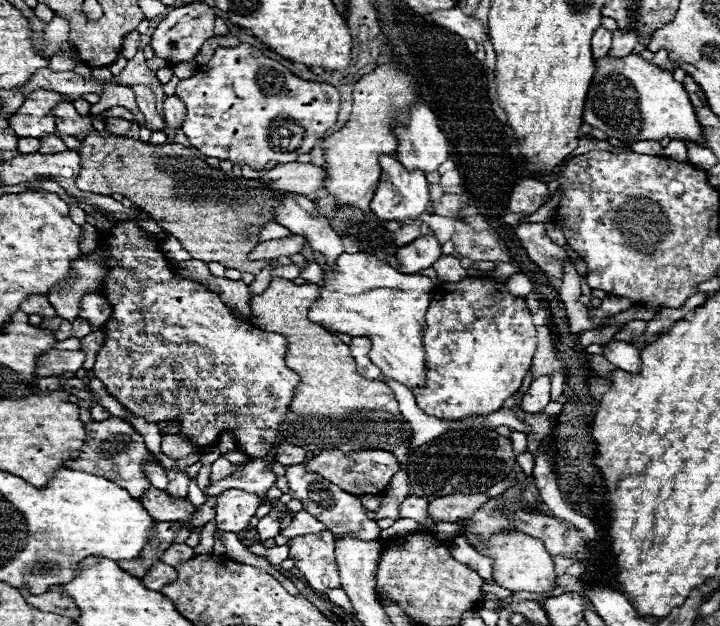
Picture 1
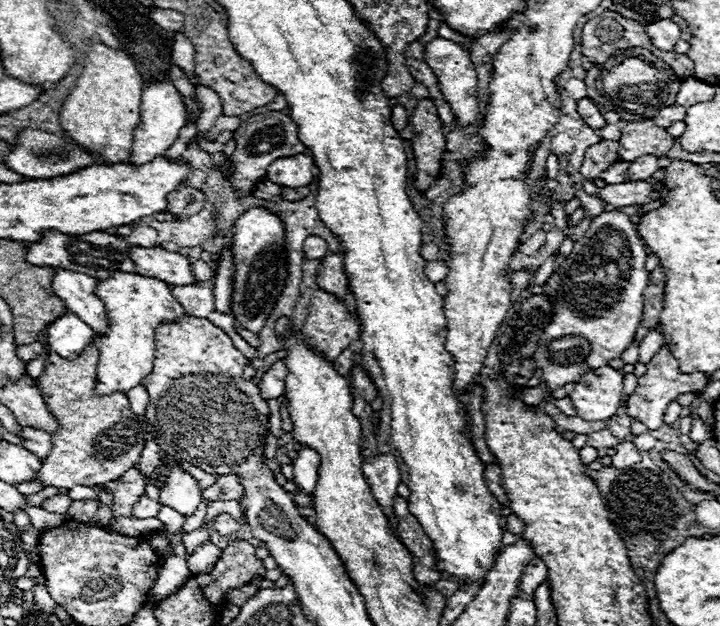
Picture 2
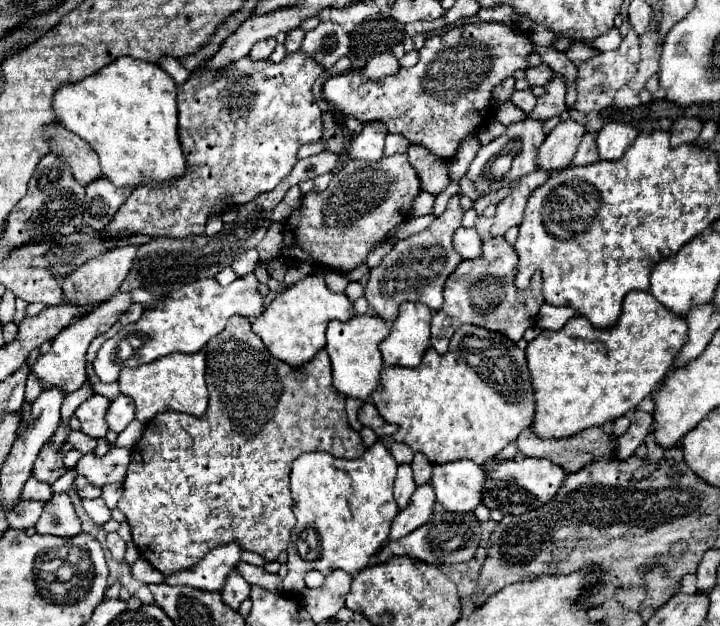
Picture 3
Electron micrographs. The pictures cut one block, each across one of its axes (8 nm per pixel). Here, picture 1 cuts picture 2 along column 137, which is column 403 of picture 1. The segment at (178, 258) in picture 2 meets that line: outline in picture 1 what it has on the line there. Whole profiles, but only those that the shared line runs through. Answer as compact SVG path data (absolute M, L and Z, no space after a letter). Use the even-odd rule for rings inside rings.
M434 236L416 238L414 242L402 246L396 254L402 266L400 272L408 272L408 274L416 274L420 270L430 268L440 256L442 256L442 246Z

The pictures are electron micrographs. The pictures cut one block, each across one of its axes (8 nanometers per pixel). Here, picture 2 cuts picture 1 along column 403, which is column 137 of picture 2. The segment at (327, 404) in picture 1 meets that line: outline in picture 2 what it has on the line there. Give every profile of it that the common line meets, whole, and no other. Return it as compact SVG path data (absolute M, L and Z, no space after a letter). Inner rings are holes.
M90 344L76 360L64 360L56 352L50 352L46 358L46 370L36 386L40 388L50 412L60 420L58 432L52 436L52 452L42 460L42 466L36 474L36 480L42 480L44 486L56 488L74 488L74 486L96 486L110 480L120 478L128 468L136 466L144 444L152 440L148 432L148 424L144 416L136 416L130 410L130 400L124 392L112 392L110 396L96 394L96 366L98 366L100 350Z

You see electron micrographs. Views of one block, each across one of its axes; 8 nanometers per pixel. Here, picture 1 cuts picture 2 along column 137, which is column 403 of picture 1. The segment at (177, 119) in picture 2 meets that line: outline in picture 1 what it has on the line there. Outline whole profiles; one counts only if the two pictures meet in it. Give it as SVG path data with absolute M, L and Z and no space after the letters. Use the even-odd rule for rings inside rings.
M414 104L408 126L396 126L394 132L400 140L396 158L408 170L434 172L450 156L448 140L426 104Z

